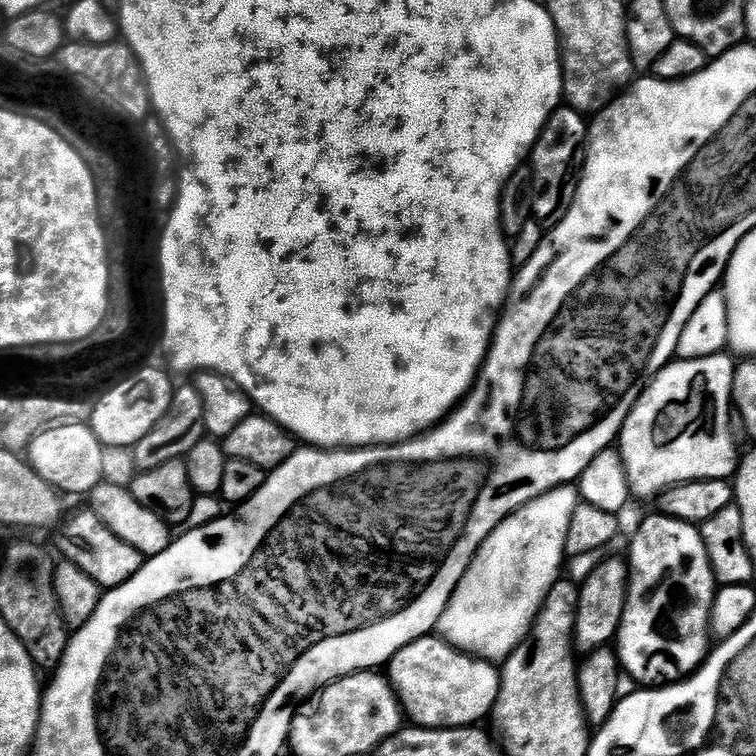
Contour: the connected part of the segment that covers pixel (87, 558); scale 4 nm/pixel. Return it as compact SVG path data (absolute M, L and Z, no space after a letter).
M91 510L76 512L60 528L60 537L56 544L67 563L78 566L94 578L94 582L100 585L101 589L111 590L126 583L144 565L145 557L141 556L134 546L122 542L122 538L115 536L111 530L104 525L96 513Z

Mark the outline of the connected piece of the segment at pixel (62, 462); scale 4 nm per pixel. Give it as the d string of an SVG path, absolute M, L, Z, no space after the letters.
M55 423L51 428L45 428L33 438L26 449L26 460L45 482L61 493L84 492L88 494L105 479L104 452L106 453L105 445L101 444L100 439L87 423Z

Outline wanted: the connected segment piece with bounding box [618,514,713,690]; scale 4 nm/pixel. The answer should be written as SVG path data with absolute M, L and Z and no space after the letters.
M655 514L640 524L636 537L632 540L630 555L630 579L628 582L628 601L622 614L618 633L618 655L623 671L637 685L652 690L652 676L646 681L646 654L656 646L662 646L658 636L658 618L662 606L668 602L668 594L674 586L688 590L688 578L700 578L700 584L713 580L712 567L706 554L706 546L700 537L700 529L685 520L675 520L672 516Z

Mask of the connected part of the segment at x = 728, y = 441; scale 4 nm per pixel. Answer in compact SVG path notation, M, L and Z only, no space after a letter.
M728 354L693 360L676 358L654 379L649 380L618 437L618 451L624 460L631 491L636 496L655 497L674 484L688 484L692 480L728 480L735 477L738 467L738 440L732 435L733 413L730 409L733 407L732 383L736 364L731 358L733 359Z

